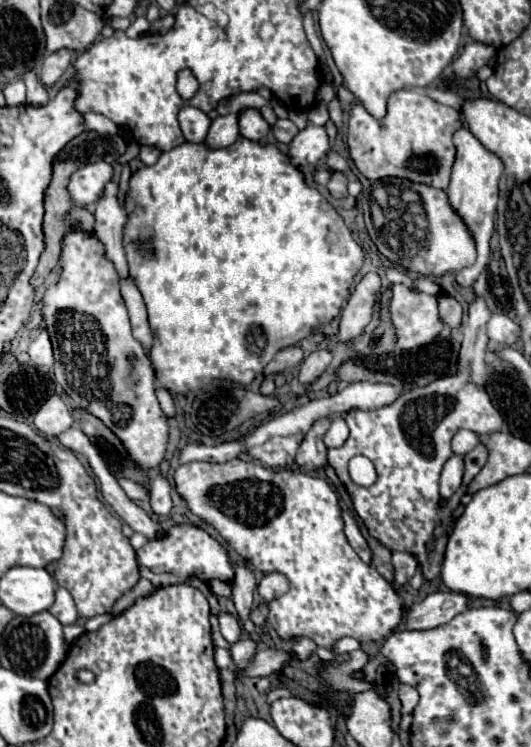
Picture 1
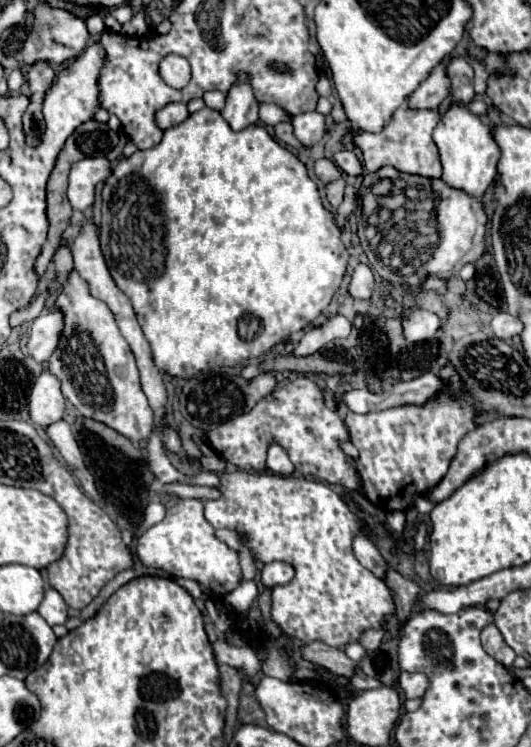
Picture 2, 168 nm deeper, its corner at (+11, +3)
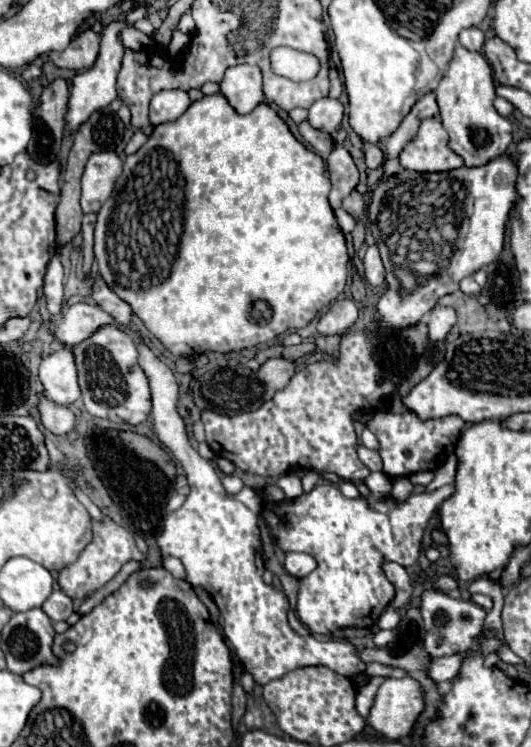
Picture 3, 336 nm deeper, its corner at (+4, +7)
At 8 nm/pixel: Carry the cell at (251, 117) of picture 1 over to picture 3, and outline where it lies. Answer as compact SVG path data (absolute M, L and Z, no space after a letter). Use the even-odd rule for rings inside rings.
M250 64L228 68L220 82L220 92L238 114L252 112L260 102L264 102L260 68Z

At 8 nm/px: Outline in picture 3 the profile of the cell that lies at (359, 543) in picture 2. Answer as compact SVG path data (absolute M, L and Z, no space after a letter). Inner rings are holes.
M394 562L384 564L384 572L386 572L388 580L390 580L390 582L394 584L394 588L396 588L396 596L394 596L394 600L390 602L390 606L394 606L396 610L408 606L410 600L412 600L412 582L410 582L408 572L406 572L400 564L394 564Z

